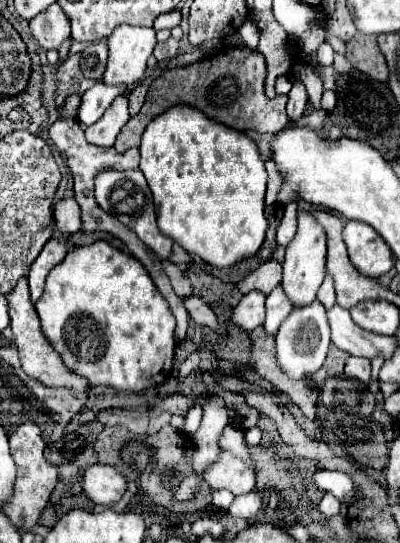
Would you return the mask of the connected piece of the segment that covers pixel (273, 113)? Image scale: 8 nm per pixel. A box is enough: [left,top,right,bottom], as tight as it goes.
[115,50,289,152]

